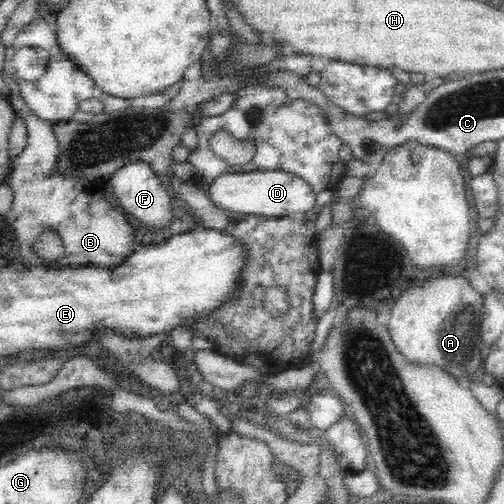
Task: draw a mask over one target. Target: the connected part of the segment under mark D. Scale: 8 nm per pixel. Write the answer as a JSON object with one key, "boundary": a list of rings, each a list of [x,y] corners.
{"boundary":[[[276,170],[222,173],[214,177],[205,191],[216,208],[241,216],[286,217],[296,212],[305,213],[313,207],[316,195],[299,176]]]}

